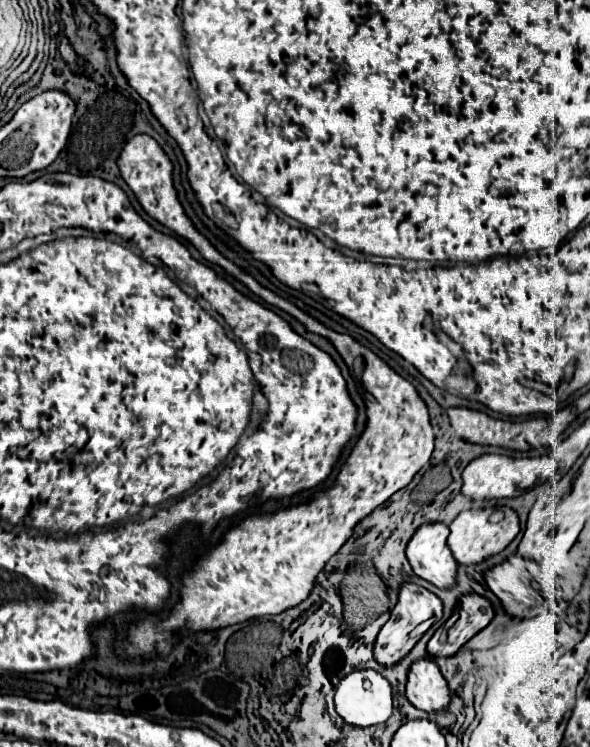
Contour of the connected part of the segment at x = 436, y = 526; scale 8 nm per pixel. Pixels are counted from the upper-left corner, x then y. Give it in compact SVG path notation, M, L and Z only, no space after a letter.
M426 522L416 528L406 546L406 558L414 572L438 588L450 588L456 580L458 562L446 544L448 526L444 522Z

